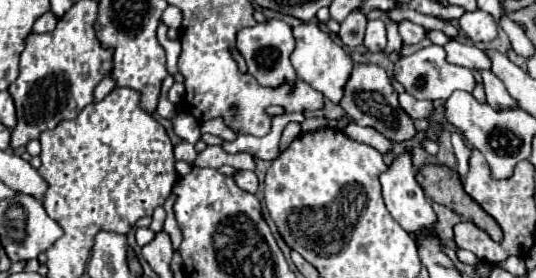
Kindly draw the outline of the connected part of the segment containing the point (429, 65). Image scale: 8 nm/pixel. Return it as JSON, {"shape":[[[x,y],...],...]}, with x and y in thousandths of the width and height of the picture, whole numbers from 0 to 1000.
{"shape":[[[812,158],[797,165],[797,173],[785,173],[785,180],[778,180],[778,187],[763,194],[763,201],[752,201],[737,230],[737,281],[778,360],[834,360],[849,324],[882,331],[882,317],[890,309],[882,259],[875,245],[838,230],[830,216],[830,173],[826,165],[812,165]]]}

